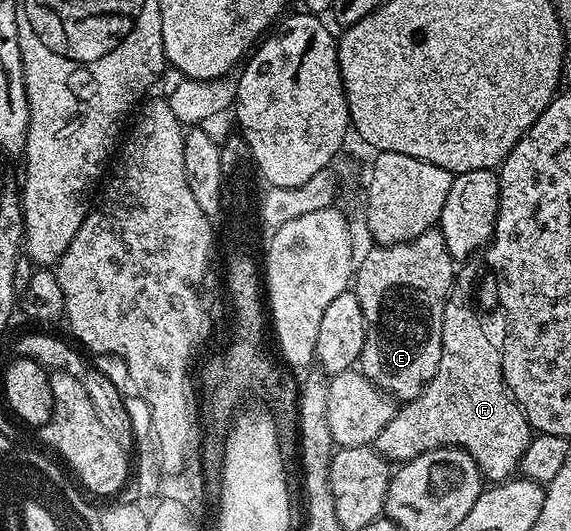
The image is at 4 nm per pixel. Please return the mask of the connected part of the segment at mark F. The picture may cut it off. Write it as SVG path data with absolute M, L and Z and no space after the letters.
M468 259L458 266L447 293L447 302L441 315L441 363L433 379L427 383L419 397L396 408L385 431L377 435L373 448L387 458L388 462L402 463L413 460L415 456L430 449L455 446L473 457L479 472L488 482L498 483L508 480L518 470L519 460L521 455L525 455L525 447L529 447L533 430L503 378L500 322L498 325L491 318L492 314L481 309L476 302L476 286L481 277L477 262L478 260Z

